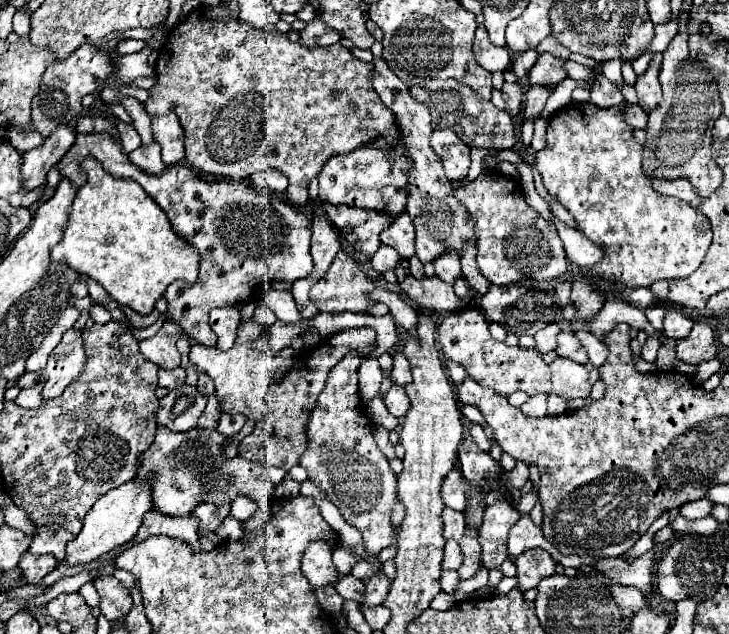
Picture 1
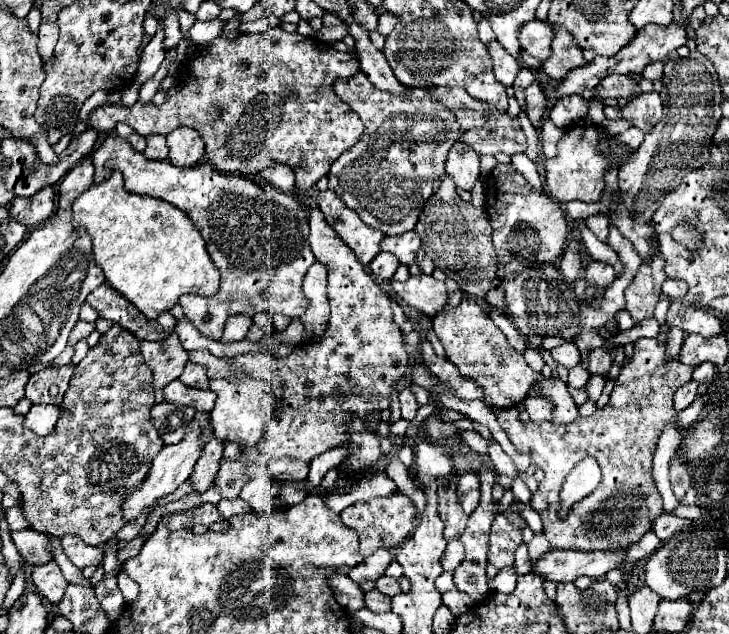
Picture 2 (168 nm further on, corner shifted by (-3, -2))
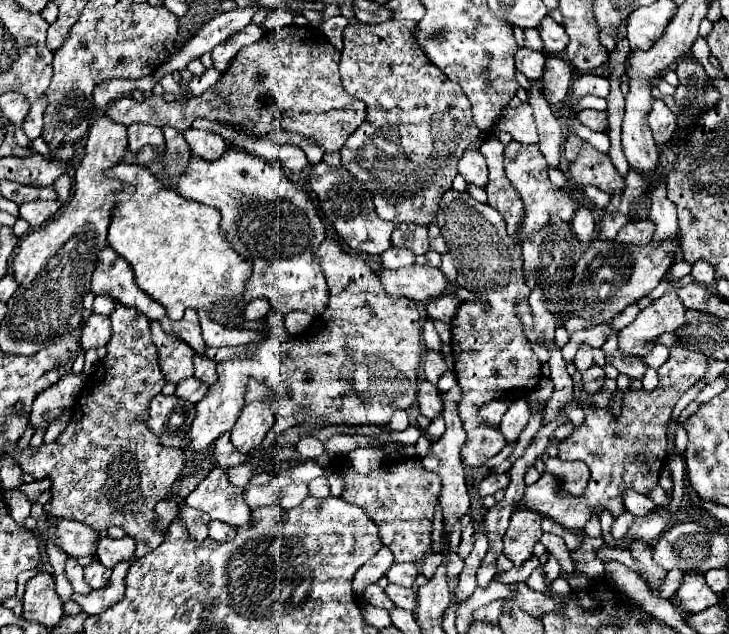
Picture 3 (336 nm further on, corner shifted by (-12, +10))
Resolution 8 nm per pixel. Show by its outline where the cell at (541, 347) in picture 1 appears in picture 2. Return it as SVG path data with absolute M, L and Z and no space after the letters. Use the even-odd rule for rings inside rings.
M565 342L563 346L551 350L551 354L553 354L553 358L555 358L561 366L565 366L567 370L573 368L573 366L577 366L579 360L581 360L581 354L579 354L579 350L577 350L577 346L575 346L573 342Z

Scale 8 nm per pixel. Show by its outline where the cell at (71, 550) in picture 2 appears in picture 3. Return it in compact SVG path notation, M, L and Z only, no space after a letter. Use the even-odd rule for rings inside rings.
M100 536L96 540L96 560L106 568L114 568L120 560L134 560L134 540L130 536L122 540L114 540L110 536Z

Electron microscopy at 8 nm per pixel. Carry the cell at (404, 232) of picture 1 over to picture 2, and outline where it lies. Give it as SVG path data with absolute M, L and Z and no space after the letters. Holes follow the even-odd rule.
M415 230L403 232L399 236L385 236L381 240L381 250L395 254L397 260L401 264L407 264L407 266L415 262L415 254L419 248L421 248L421 240L419 240L419 234Z

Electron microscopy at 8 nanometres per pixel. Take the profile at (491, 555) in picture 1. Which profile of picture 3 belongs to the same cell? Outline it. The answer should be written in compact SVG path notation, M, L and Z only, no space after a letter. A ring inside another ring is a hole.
M516 508L512 512L510 526L504 534L504 554L514 562L516 568L524 564L532 556L534 542L540 540L542 536L542 514L528 510L528 508Z

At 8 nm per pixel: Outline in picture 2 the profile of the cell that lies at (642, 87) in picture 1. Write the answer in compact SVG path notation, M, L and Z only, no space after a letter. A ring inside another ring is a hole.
M651 92L651 94L639 94L621 110L605 106L603 112L605 112L605 118L609 120L623 118L623 120L629 120L635 128L643 132L651 132L663 116L663 102L659 98L659 92Z

